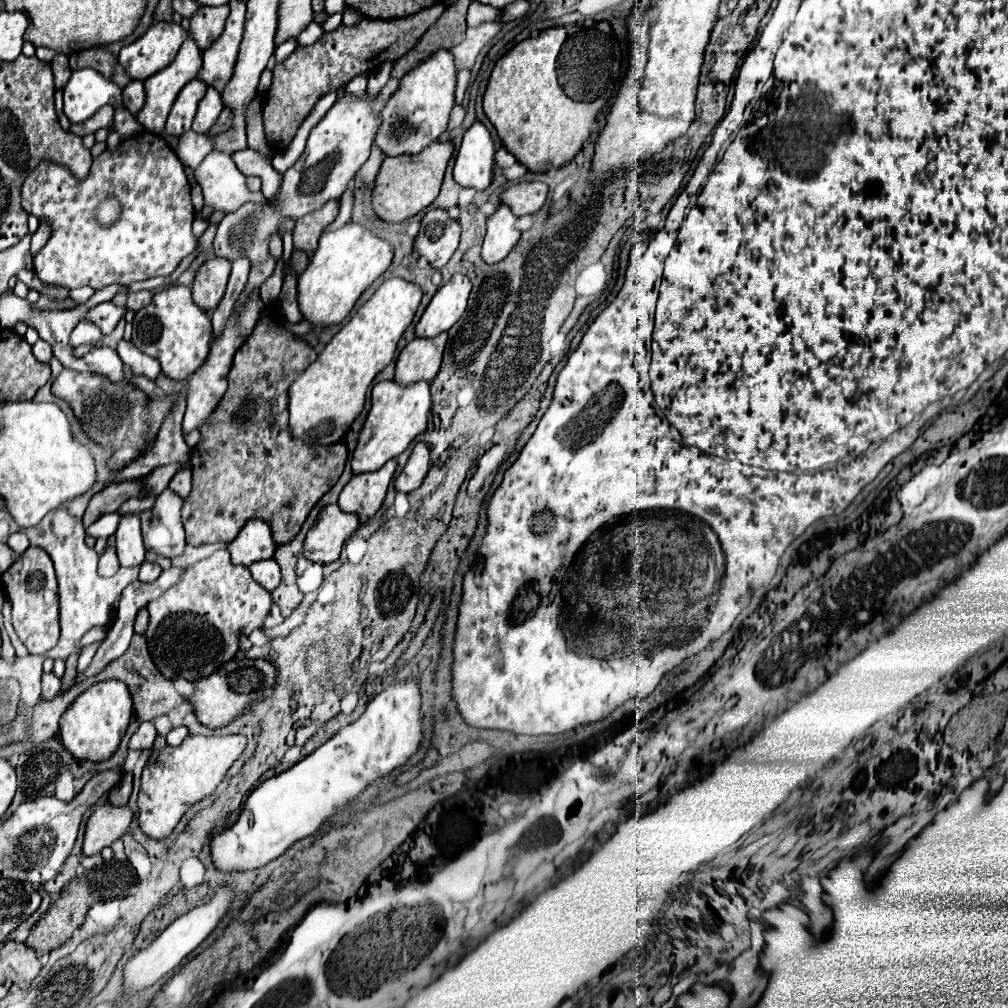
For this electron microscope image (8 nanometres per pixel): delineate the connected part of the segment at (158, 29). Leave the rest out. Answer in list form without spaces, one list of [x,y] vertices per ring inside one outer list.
[[[157,22],[119,52],[119,64],[131,80],[147,80],[169,66],[189,34],[175,22]]]

